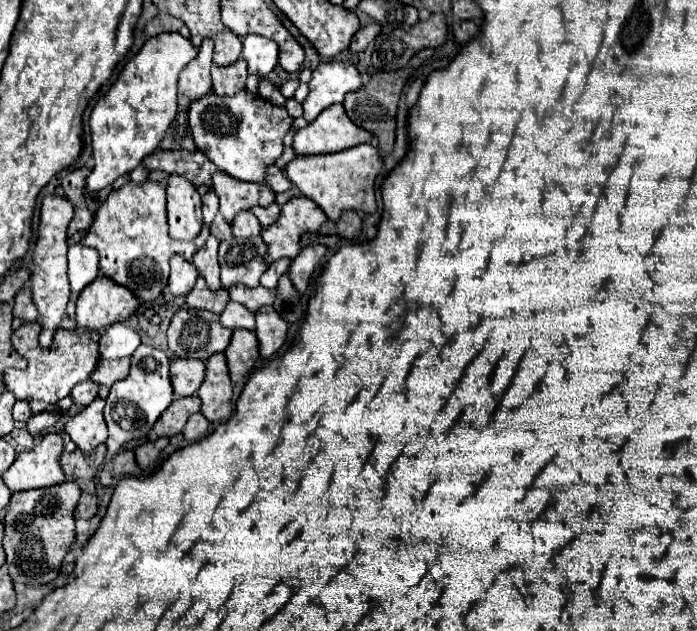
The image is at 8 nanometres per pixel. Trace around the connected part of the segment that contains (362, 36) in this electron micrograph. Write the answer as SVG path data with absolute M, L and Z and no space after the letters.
M370 23L370 25L362 27L362 29L352 37L350 49L352 49L352 51L364 51L364 49L368 47L368 43L372 43L378 35L380 35L380 25Z

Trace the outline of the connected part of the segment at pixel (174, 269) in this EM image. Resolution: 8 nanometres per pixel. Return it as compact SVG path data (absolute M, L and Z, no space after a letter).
M172 255L170 259L170 279L168 287L172 295L188 295L192 291L192 285L198 279L196 267L186 261L182 255Z

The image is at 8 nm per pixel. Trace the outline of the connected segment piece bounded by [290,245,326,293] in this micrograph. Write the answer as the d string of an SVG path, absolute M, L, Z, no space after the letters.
M308 245L300 251L300 255L292 261L290 265L290 279L294 283L294 287L304 293L308 283L310 283L310 277L318 265L318 261L326 255L326 247L324 245Z

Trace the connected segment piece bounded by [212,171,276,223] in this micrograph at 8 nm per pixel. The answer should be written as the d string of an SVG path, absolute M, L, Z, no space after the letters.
M222 171L214 173L212 179L214 179L214 191L220 199L220 213L228 223L232 223L240 211L246 211L254 205L268 207L276 199L276 195L272 193L272 189L268 189L266 183L260 185L238 181Z

